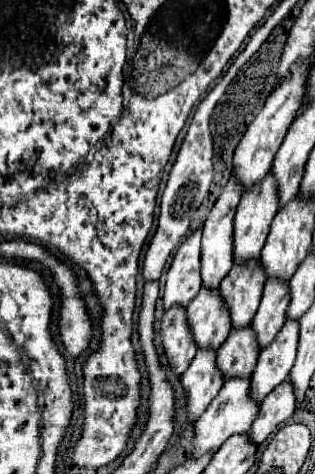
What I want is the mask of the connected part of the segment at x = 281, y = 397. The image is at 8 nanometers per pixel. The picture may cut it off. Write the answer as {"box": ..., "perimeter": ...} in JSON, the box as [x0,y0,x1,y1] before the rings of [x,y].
{"box":[249,380,297,444],"perimeter":[[[285,380],[283,384],[279,384],[273,392],[269,392],[265,396],[265,400],[261,402],[261,412],[257,414],[249,436],[253,442],[261,444],[269,438],[269,434],[273,434],[285,420],[291,418],[291,414],[295,412],[297,404],[295,404],[295,392],[293,392],[293,384],[289,380]]]}

